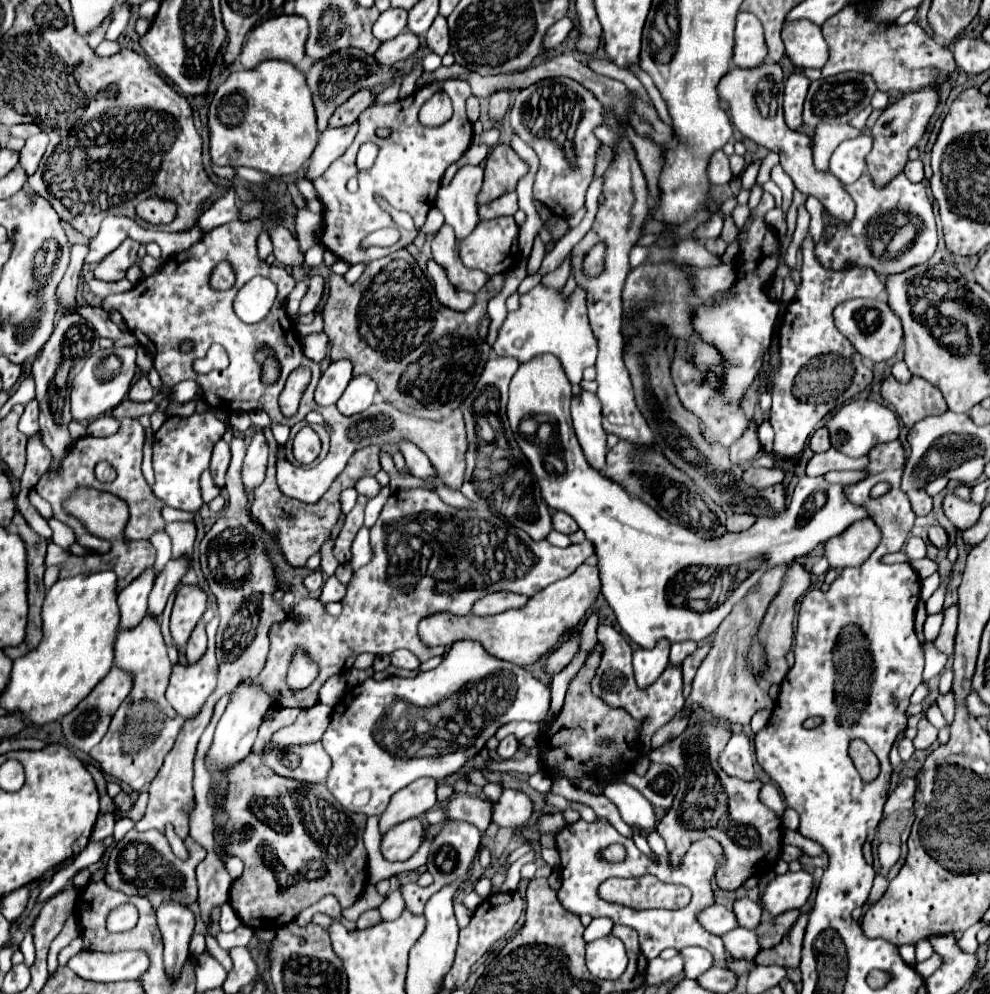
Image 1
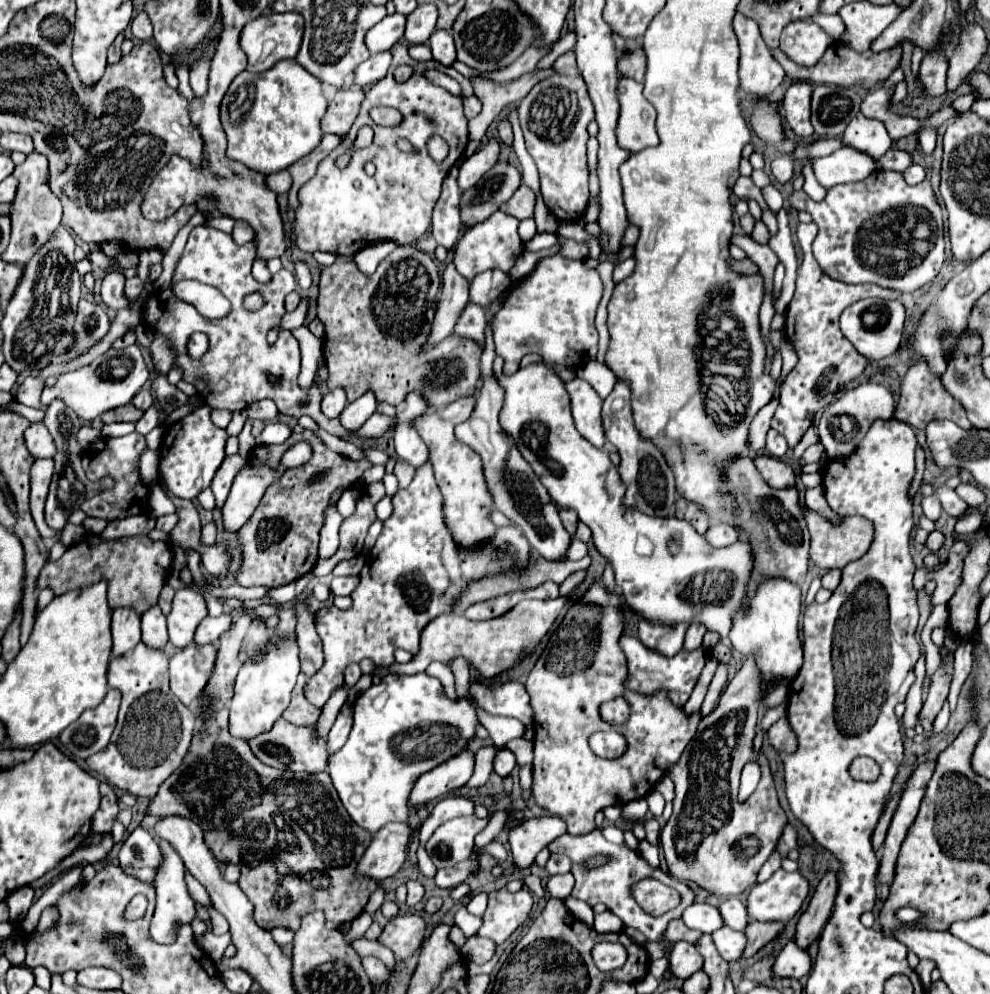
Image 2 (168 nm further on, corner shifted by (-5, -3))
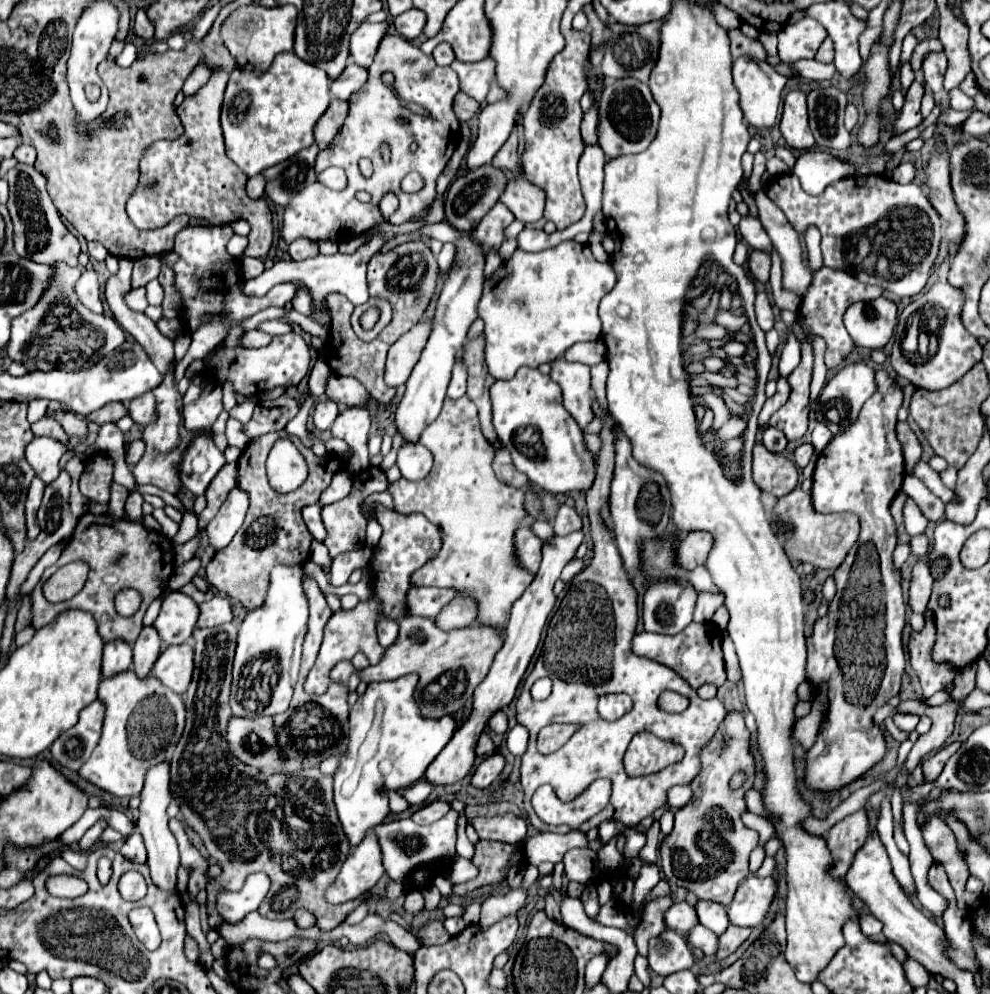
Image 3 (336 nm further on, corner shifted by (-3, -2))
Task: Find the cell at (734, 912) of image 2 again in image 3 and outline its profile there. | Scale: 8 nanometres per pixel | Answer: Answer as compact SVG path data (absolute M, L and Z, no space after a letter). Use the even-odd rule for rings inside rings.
M697 901L695 905L697 919L703 927L711 929L715 935L723 933L723 929L729 927L727 921L727 909L723 905L715 905L713 901Z

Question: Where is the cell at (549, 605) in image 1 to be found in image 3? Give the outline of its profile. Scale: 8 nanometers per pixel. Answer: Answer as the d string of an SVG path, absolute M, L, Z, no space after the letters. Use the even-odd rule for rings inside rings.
M403 617L399 621L399 635L393 645L383 651L383 657L377 665L361 669L357 675L363 683L371 681L395 681L409 673L419 675L413 697L421 709L423 717L441 719L445 715L455 715L461 725L471 709L471 697L475 687L489 673L495 653L503 645L503 633L487 629L483 625L453 629L443 633L435 629L433 619L423 617Z

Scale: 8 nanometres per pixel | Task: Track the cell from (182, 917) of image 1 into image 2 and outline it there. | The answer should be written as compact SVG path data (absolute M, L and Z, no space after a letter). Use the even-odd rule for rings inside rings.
M157 840L159 846L161 846L161 852L163 852L163 862L161 862L161 872L157 872L157 878L155 878L155 890L157 890L157 908L155 908L155 914L153 914L153 920L151 920L151 938L159 944L173 944L177 940L177 930L179 926L183 924L191 924L193 918L195 918L195 902L187 890L187 884L183 880L183 874L185 874L185 866L179 858L179 854L163 840Z

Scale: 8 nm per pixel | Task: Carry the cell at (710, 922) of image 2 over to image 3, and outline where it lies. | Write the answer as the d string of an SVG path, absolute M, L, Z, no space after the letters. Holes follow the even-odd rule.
M673 903L665 911L665 927L677 931L679 935L687 933L687 929L693 929L699 921L695 921L695 909L689 903Z

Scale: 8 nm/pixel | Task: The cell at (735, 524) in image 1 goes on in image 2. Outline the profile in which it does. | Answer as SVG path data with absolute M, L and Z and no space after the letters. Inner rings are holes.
M717 524L717 526L711 526L707 530L705 538L707 538L707 542L711 546L721 548L721 546L729 546L729 544L737 542L739 540L739 530L735 526L731 526L731 524Z

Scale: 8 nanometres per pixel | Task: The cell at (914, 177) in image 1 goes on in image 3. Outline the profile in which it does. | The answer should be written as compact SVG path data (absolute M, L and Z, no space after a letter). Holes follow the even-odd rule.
M901 163L895 171L893 171L893 181L895 183L911 183L915 177L915 167L913 163Z

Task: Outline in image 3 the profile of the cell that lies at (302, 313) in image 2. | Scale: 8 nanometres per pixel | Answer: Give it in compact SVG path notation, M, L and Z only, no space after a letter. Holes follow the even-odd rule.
M247 331L241 337L241 345L243 347L263 347L271 341L271 337L267 333L259 333L259 331Z

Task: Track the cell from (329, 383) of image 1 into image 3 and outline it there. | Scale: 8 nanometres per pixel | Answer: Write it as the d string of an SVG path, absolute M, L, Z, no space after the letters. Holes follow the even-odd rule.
M331 399L319 401L319 403L315 405L315 411L313 411L313 423L315 423L315 427L317 427L319 431L329 429L329 427L333 425L337 413L339 413L339 407L337 407L335 401L331 401Z

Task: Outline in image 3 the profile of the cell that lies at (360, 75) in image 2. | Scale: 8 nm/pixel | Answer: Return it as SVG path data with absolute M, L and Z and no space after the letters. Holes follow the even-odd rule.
M347 65L343 73L331 83L331 95L335 99L347 101L357 89L363 87L363 81L367 81L367 69L359 69L357 65Z

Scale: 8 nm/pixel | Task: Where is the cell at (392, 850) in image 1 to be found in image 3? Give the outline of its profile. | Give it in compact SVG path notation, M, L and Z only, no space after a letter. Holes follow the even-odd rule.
M367 833L367 837L347 855L337 879L325 891L325 901L339 905L345 901L359 899L383 875L385 873L379 843L375 841L375 833Z

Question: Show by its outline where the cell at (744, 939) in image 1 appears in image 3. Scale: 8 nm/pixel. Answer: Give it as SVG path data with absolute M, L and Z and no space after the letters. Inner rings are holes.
M701 925L693 927L689 933L687 933L687 943L691 947L697 947L701 949L705 955L715 955L715 945L717 945L719 937L715 933L711 933L709 929L703 929Z

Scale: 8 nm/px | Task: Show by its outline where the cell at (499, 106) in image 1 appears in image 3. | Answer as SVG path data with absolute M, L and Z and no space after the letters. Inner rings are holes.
M513 133L507 143L499 149L499 153L493 157L493 167L497 169L509 169L511 173L515 175L523 175L523 169L519 165L519 155L517 155L517 147L519 147L519 141L517 141L517 133Z

